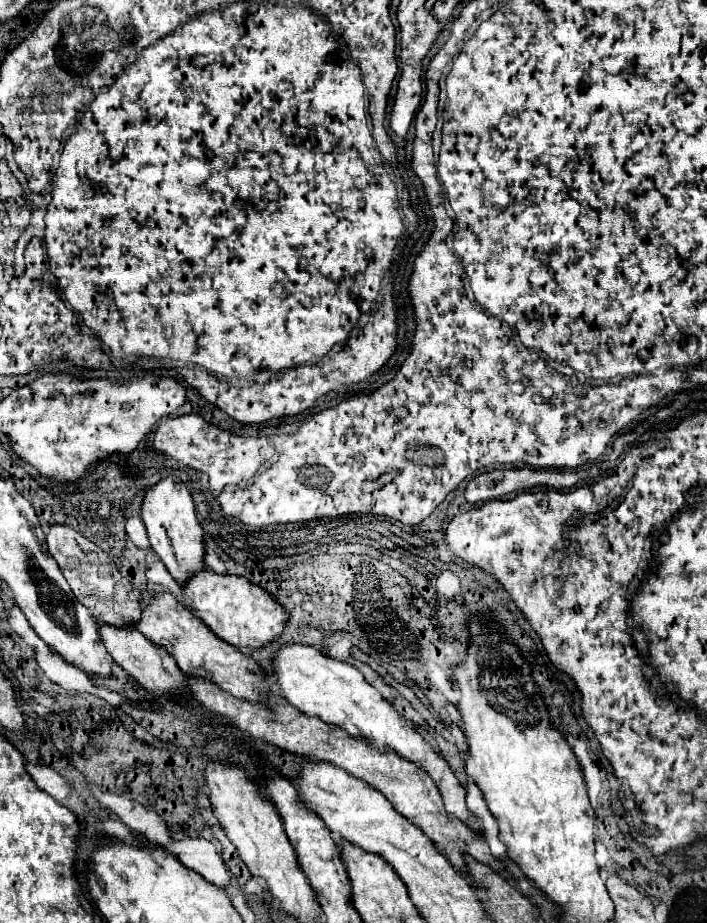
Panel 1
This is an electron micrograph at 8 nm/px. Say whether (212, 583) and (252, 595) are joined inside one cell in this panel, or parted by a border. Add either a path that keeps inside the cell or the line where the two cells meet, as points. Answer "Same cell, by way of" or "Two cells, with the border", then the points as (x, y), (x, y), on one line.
Same cell, by way of (233, 584)

